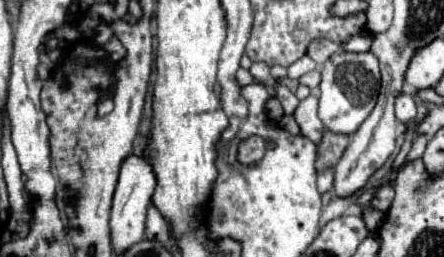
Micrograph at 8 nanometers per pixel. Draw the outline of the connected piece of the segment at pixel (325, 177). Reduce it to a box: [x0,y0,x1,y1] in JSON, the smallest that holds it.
[318,169,332,195]

